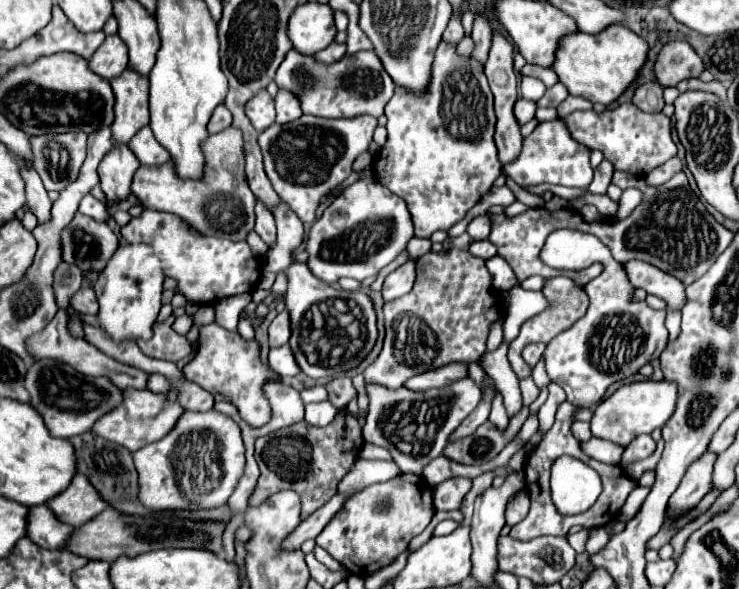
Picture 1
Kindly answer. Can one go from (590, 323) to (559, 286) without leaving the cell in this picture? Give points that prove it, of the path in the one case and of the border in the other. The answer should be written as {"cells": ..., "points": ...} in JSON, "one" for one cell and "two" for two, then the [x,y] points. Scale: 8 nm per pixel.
{"cells":"two","points":[[545,344],[549,344],[556,335],[566,331],[578,319],[584,317],[589,307],[589,297],[584,287]]}

